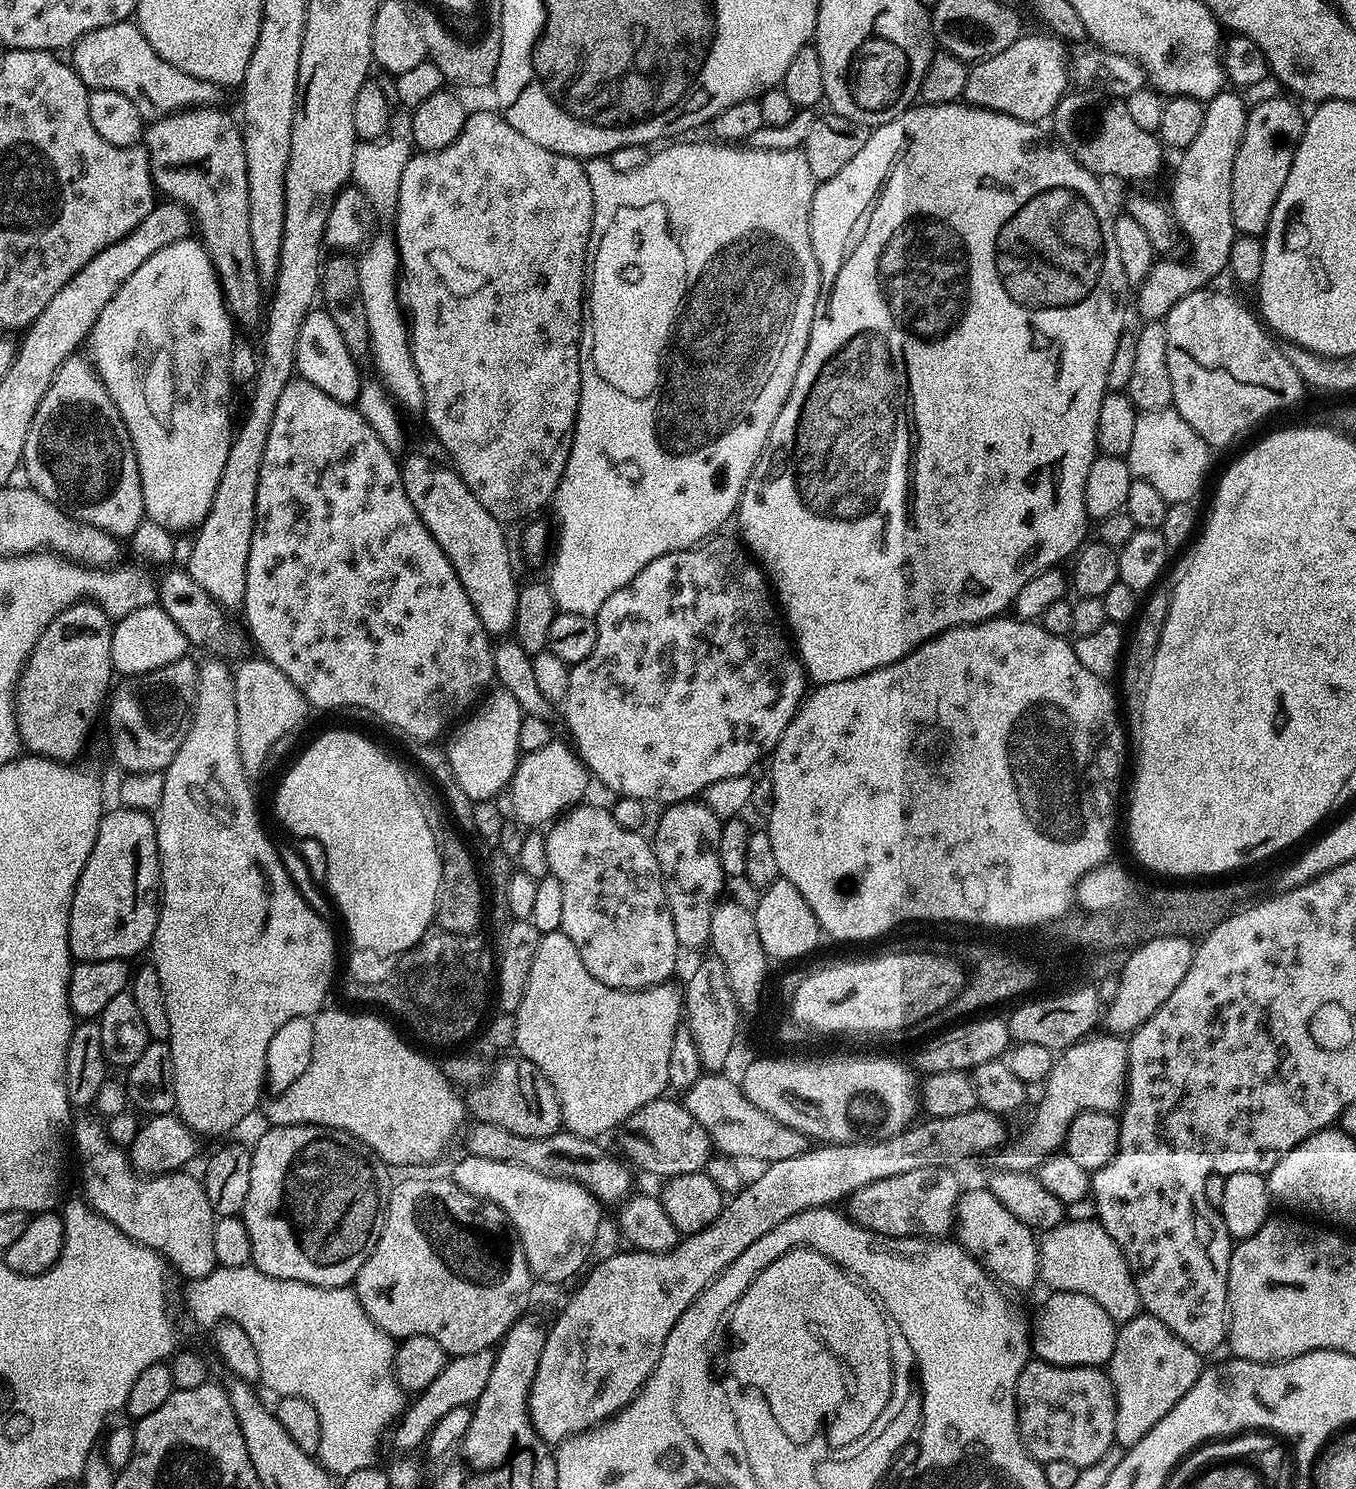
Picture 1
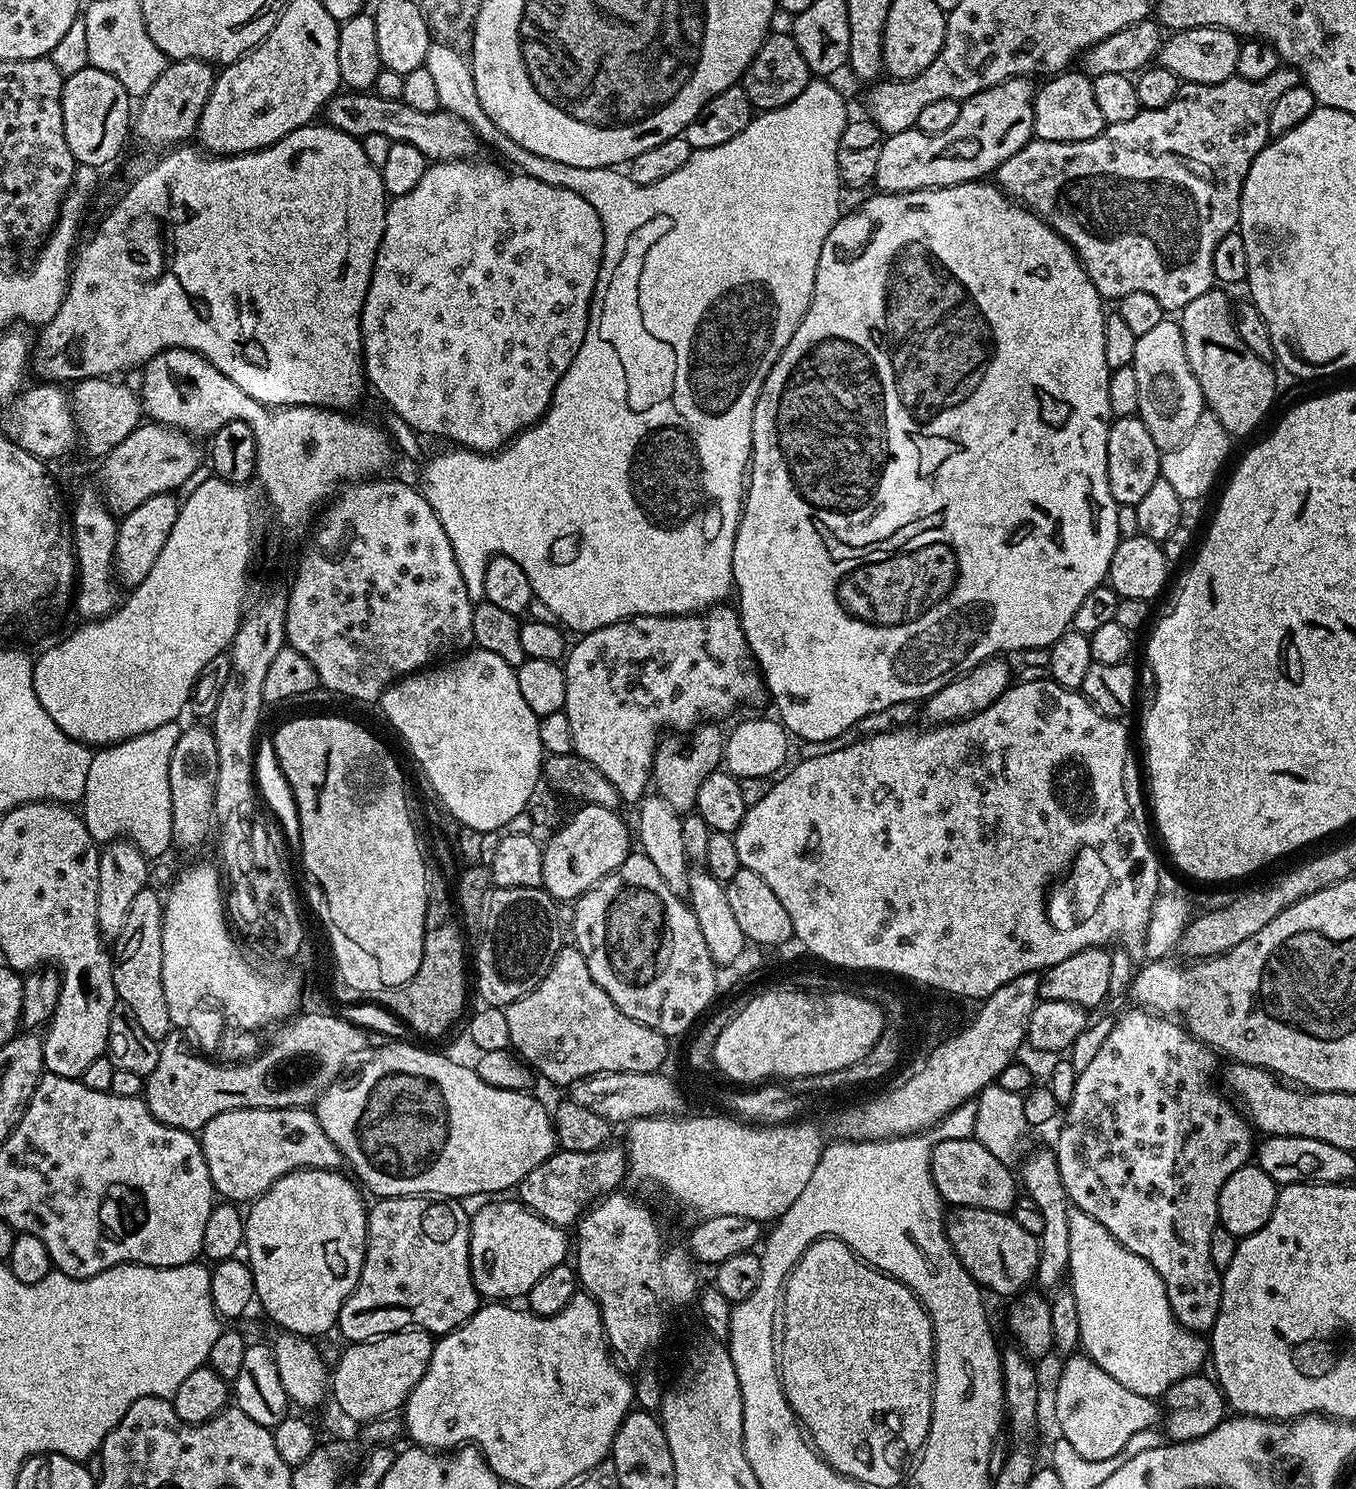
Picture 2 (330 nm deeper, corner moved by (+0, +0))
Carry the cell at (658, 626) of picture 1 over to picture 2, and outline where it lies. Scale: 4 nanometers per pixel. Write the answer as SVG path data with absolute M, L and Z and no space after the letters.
M721 602L690 616L632 616L583 633L580 641L567 649L562 661L566 674L563 712L570 718L575 755L594 765L618 790L621 801L639 802L649 791L652 759L665 730L684 734L701 722L719 721L719 716L730 715L739 704L766 700L764 673L746 642L740 613L730 605Z

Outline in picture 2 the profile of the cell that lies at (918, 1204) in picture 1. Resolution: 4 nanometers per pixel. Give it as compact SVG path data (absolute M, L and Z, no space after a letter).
M953 1207L946 1216L948 1241L954 1254L962 1262L962 1266L989 1293L997 1292L1000 1296L1012 1296L1023 1293L1029 1283L1033 1283L1036 1267L1040 1265L1040 1241L1034 1234L1022 1230L1018 1222L1007 1212L991 1212L985 1208Z

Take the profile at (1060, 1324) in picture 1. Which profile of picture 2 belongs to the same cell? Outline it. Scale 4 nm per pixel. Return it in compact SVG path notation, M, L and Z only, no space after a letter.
M1072 1354L1060 1368L1060 1377L1056 1380L1056 1424L1060 1427L1059 1435L1070 1446L1074 1446L1074 1451L1082 1454L1082 1458L1090 1458L1090 1462L1102 1462L1102 1458L1114 1458L1122 1446L1126 1446L1126 1441L1138 1430L1157 1427L1162 1416L1162 1408L1151 1396L1134 1394L1134 1390L1126 1390L1122 1382L1110 1378L1106 1370L1102 1370L1086 1354Z

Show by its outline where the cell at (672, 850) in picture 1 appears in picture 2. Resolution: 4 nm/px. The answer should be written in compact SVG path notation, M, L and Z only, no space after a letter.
M704 722L687 734L665 735L657 743L656 757L652 759L654 792L679 814L688 814L695 809L698 788L707 776L721 767L726 736L723 731L720 733L720 726L716 722Z

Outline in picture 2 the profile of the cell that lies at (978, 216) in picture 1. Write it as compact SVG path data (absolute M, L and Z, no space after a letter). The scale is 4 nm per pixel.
M971 180L968 184L955 184L949 188L923 188L913 192L880 192L864 200L853 212L845 211L836 221L834 230L822 246L822 258L818 258L818 270L814 278L814 294L794 338L786 342L782 354L774 362L766 382L756 399L752 419L752 459L750 475L746 480L744 507L740 514L740 525L734 538L732 559L732 583L734 596L740 599L738 611L740 625L746 642L754 654L760 671L764 673L764 687L770 700L776 703L775 715L793 737L801 736L812 744L824 744L836 740L848 732L859 720L884 712L895 704L908 704L911 700L924 702L948 683L954 682L984 660L999 657L1006 652L1024 652L1027 648L1047 650L1064 632L1072 628L1074 614L1082 606L1090 590L1101 587L1107 581L1110 558L1120 545L1118 530L1118 505L1110 494L1110 482L1106 470L1106 442L1108 425L1114 417L1110 410L1108 378L1110 369L1106 366L1106 342L1104 341L1104 317L1106 304L1098 294L1094 282L1076 257L1076 251L1044 223L1035 212L1019 205L992 182Z

